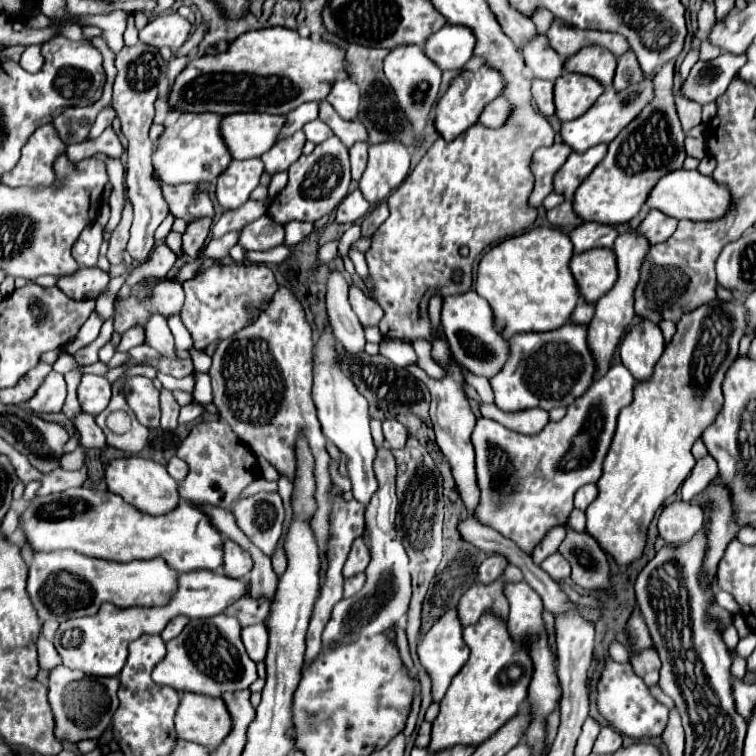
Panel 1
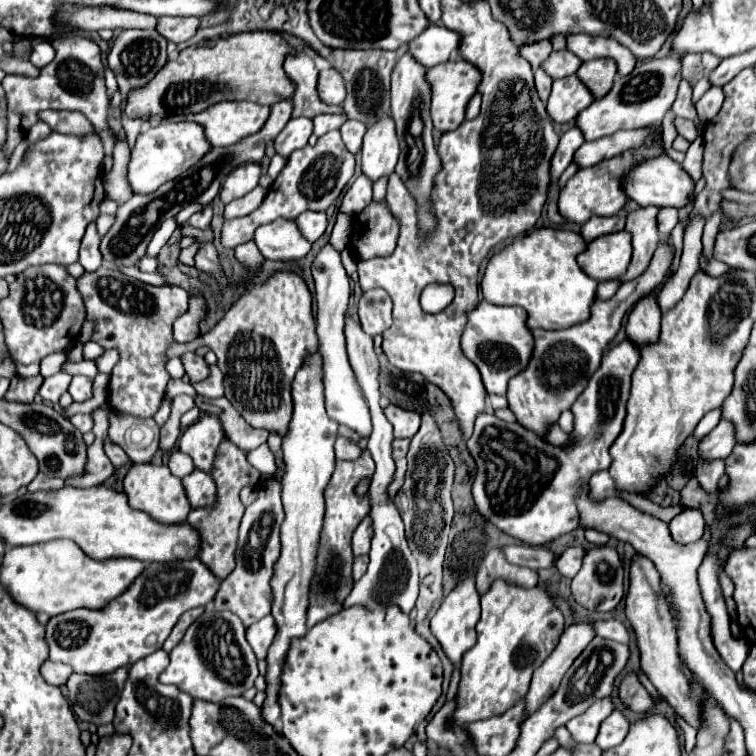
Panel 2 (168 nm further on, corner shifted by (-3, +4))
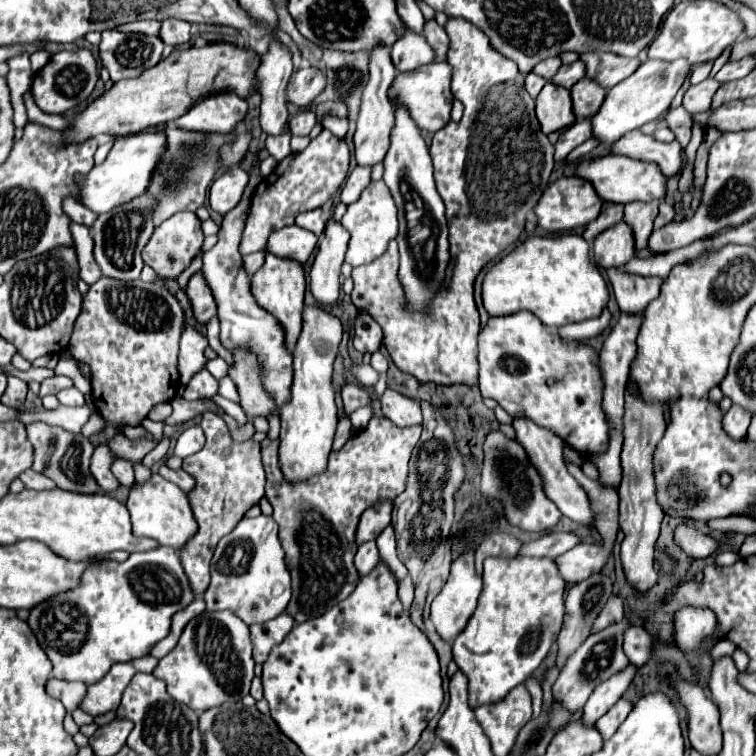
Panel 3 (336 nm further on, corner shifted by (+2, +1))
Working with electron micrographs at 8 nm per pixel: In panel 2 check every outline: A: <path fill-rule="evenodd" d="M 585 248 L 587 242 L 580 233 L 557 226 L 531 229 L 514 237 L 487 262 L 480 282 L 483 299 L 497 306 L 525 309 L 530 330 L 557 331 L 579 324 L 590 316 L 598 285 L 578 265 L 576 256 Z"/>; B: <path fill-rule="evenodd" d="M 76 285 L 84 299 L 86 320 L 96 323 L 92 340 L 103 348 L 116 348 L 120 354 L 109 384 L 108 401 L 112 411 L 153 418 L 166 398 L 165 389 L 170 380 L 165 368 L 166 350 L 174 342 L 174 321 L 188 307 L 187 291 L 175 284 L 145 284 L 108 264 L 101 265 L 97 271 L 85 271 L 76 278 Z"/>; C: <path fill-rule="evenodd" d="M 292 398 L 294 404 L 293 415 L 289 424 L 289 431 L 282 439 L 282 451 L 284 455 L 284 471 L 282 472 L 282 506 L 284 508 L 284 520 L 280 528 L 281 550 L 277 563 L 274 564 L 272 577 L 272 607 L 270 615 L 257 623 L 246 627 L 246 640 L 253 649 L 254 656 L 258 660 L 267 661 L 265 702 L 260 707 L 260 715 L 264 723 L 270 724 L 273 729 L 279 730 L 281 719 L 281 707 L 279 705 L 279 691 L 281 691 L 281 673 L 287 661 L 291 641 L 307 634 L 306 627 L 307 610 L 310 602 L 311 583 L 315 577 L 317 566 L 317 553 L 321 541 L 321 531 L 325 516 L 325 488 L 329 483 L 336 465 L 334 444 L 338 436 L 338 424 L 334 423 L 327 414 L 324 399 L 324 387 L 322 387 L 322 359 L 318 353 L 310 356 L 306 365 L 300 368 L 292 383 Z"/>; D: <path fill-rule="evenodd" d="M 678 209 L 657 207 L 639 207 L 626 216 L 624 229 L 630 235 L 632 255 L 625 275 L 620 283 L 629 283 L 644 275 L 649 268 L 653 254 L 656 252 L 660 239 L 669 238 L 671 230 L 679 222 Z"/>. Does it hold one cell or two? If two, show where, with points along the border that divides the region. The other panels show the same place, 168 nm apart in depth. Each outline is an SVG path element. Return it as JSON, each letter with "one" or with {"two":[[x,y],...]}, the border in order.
{"A":"one","B":"one","C":{"two":[[271,615],[276,632],[266,651],[266,658]]},"D":{"two":[[659,209],[655,218],[656,230],[660,238]]}}

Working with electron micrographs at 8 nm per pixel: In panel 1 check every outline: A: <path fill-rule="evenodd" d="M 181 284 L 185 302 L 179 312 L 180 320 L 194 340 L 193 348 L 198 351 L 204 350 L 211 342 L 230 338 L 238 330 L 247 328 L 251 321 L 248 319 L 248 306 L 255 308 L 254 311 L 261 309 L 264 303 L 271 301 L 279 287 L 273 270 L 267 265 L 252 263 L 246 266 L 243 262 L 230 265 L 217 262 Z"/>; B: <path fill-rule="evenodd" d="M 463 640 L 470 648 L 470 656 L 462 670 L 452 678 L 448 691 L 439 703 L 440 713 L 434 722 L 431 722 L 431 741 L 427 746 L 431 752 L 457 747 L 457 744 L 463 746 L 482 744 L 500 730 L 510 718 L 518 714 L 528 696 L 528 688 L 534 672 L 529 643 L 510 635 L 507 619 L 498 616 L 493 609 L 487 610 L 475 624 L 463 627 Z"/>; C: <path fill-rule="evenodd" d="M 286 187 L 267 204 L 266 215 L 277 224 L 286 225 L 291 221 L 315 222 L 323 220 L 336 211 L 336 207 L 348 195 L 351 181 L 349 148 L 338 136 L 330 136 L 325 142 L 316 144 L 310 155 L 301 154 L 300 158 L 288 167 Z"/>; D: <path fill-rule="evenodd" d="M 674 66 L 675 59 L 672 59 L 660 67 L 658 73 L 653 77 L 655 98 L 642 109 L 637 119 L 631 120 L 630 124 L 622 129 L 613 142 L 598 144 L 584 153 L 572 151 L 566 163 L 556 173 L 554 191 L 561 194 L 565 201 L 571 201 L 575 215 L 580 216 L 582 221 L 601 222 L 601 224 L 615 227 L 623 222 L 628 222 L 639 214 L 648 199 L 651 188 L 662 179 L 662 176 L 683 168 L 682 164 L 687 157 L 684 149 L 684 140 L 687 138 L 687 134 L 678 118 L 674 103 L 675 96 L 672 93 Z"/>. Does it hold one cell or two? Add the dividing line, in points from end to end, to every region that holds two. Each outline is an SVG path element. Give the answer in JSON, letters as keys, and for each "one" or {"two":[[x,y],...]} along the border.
{"A":"one","B":"one","C":"one","D":{"two":[[608,143],[605,155],[576,187],[571,201]]}}

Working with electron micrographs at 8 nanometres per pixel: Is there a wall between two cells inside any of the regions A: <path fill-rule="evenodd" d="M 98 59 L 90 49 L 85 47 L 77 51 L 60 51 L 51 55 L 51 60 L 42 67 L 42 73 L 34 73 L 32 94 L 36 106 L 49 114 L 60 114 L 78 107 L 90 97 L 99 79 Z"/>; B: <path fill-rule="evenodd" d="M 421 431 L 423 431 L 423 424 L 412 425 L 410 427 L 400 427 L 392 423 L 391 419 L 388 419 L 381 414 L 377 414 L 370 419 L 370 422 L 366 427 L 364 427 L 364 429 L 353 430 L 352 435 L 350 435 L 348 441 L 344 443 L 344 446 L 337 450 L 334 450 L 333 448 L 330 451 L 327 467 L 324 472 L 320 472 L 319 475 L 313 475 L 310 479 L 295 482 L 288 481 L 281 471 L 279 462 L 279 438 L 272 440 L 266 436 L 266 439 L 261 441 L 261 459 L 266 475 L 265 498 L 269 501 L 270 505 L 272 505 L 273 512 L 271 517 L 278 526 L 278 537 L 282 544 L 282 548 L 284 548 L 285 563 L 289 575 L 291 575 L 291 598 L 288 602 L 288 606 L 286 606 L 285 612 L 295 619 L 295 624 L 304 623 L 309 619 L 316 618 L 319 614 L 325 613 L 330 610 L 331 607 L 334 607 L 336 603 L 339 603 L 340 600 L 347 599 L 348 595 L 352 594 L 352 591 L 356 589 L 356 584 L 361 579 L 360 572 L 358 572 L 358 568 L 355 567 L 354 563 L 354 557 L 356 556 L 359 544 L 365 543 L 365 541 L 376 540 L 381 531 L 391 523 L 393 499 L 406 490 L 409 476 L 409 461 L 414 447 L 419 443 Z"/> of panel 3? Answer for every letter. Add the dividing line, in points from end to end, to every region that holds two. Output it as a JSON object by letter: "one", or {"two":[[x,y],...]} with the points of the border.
{"A":"one","B":{"two":[[392,500],[390,498],[377,500],[361,513],[355,531],[355,541],[358,544]]}}

